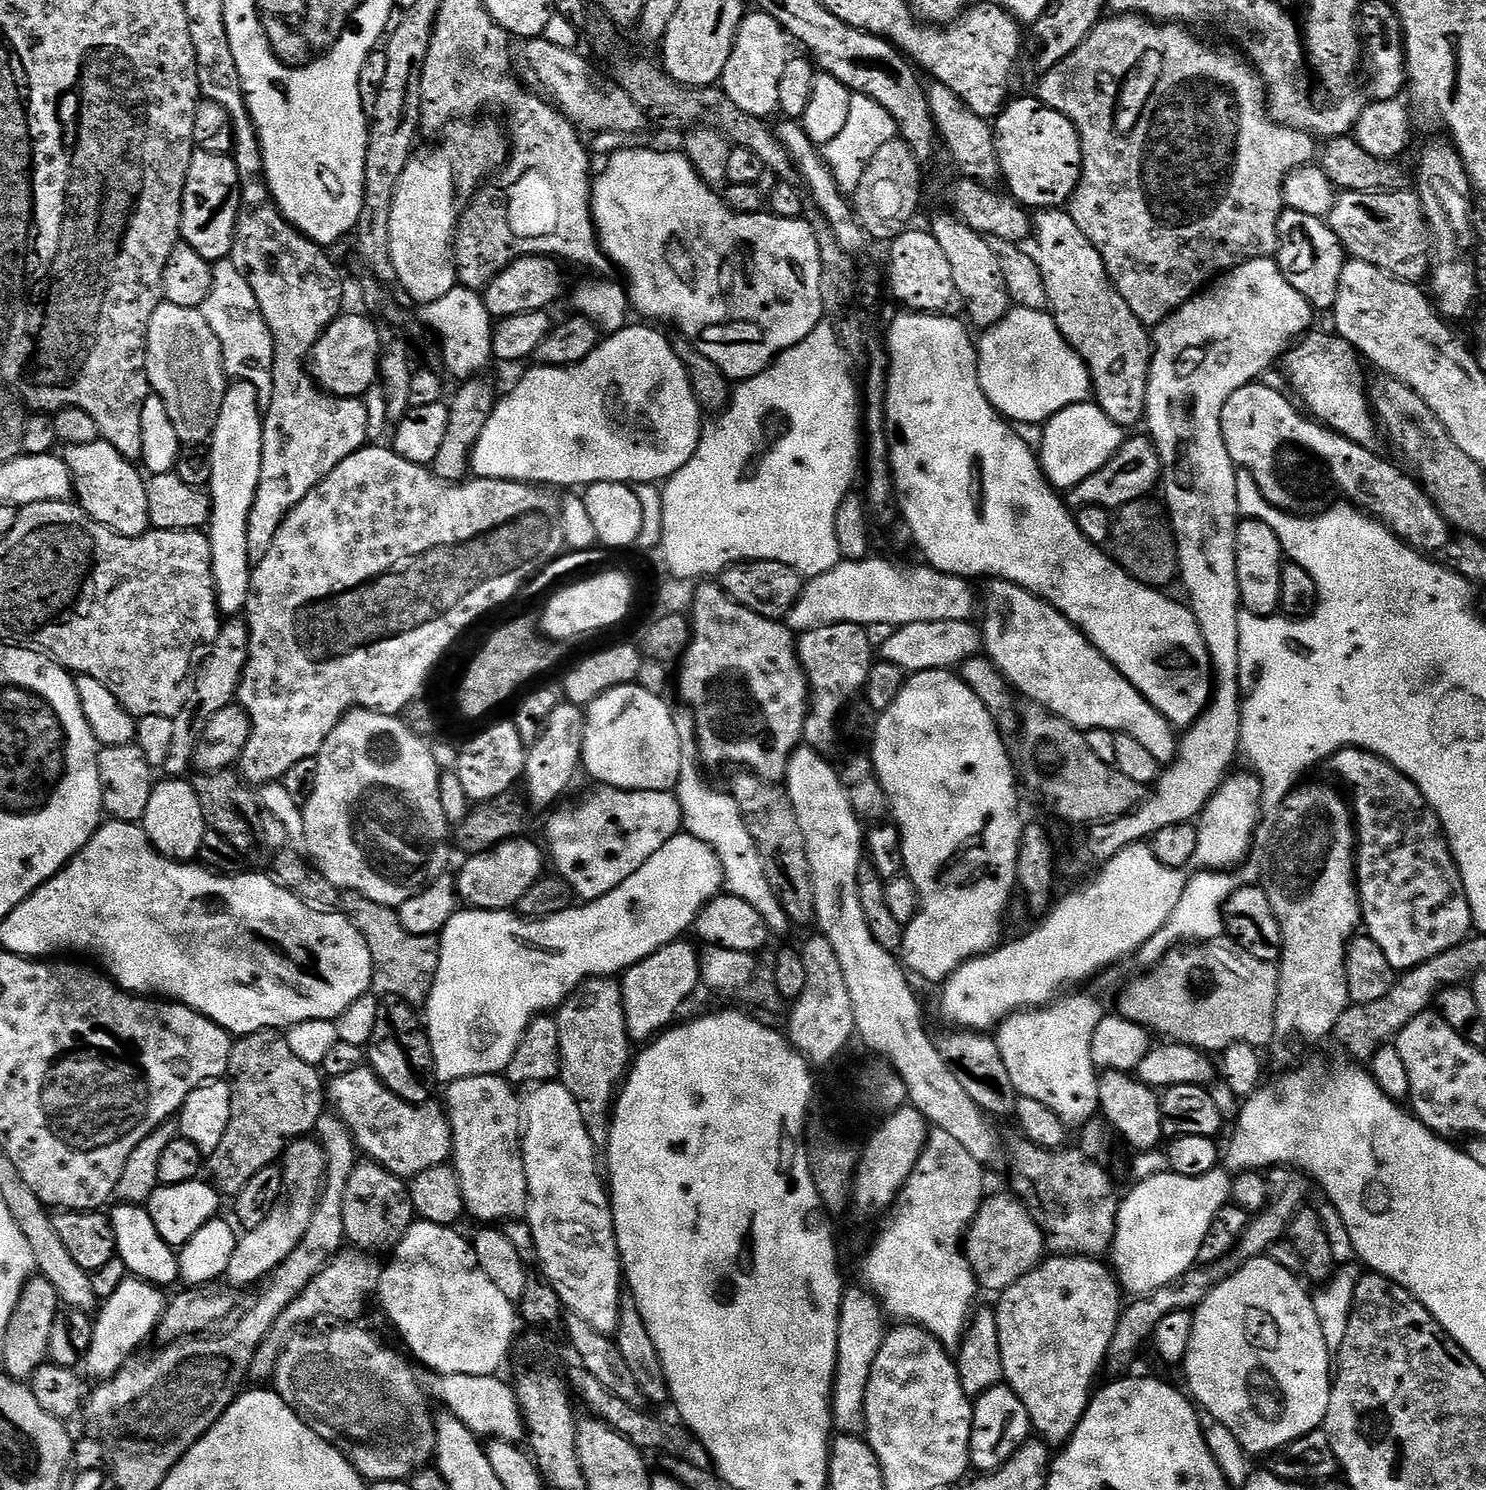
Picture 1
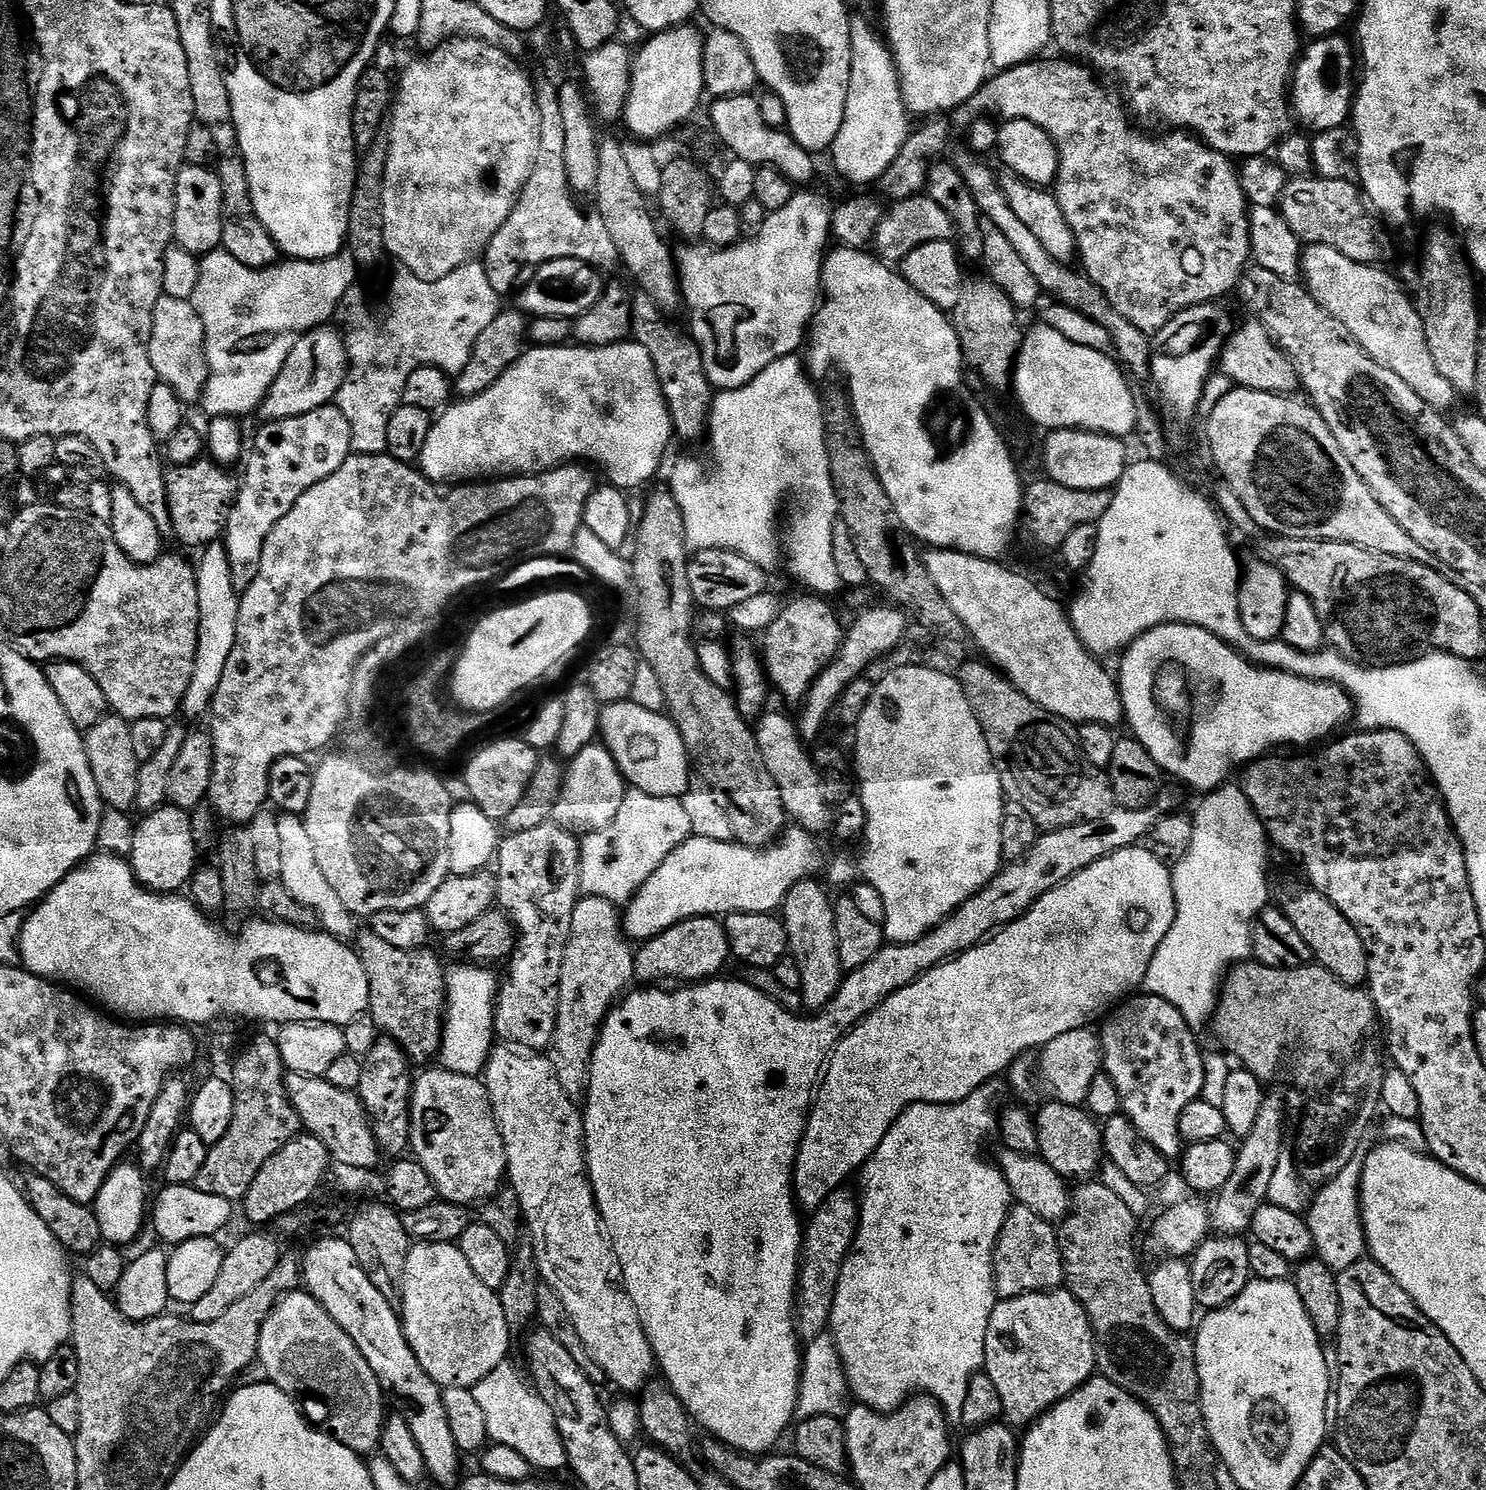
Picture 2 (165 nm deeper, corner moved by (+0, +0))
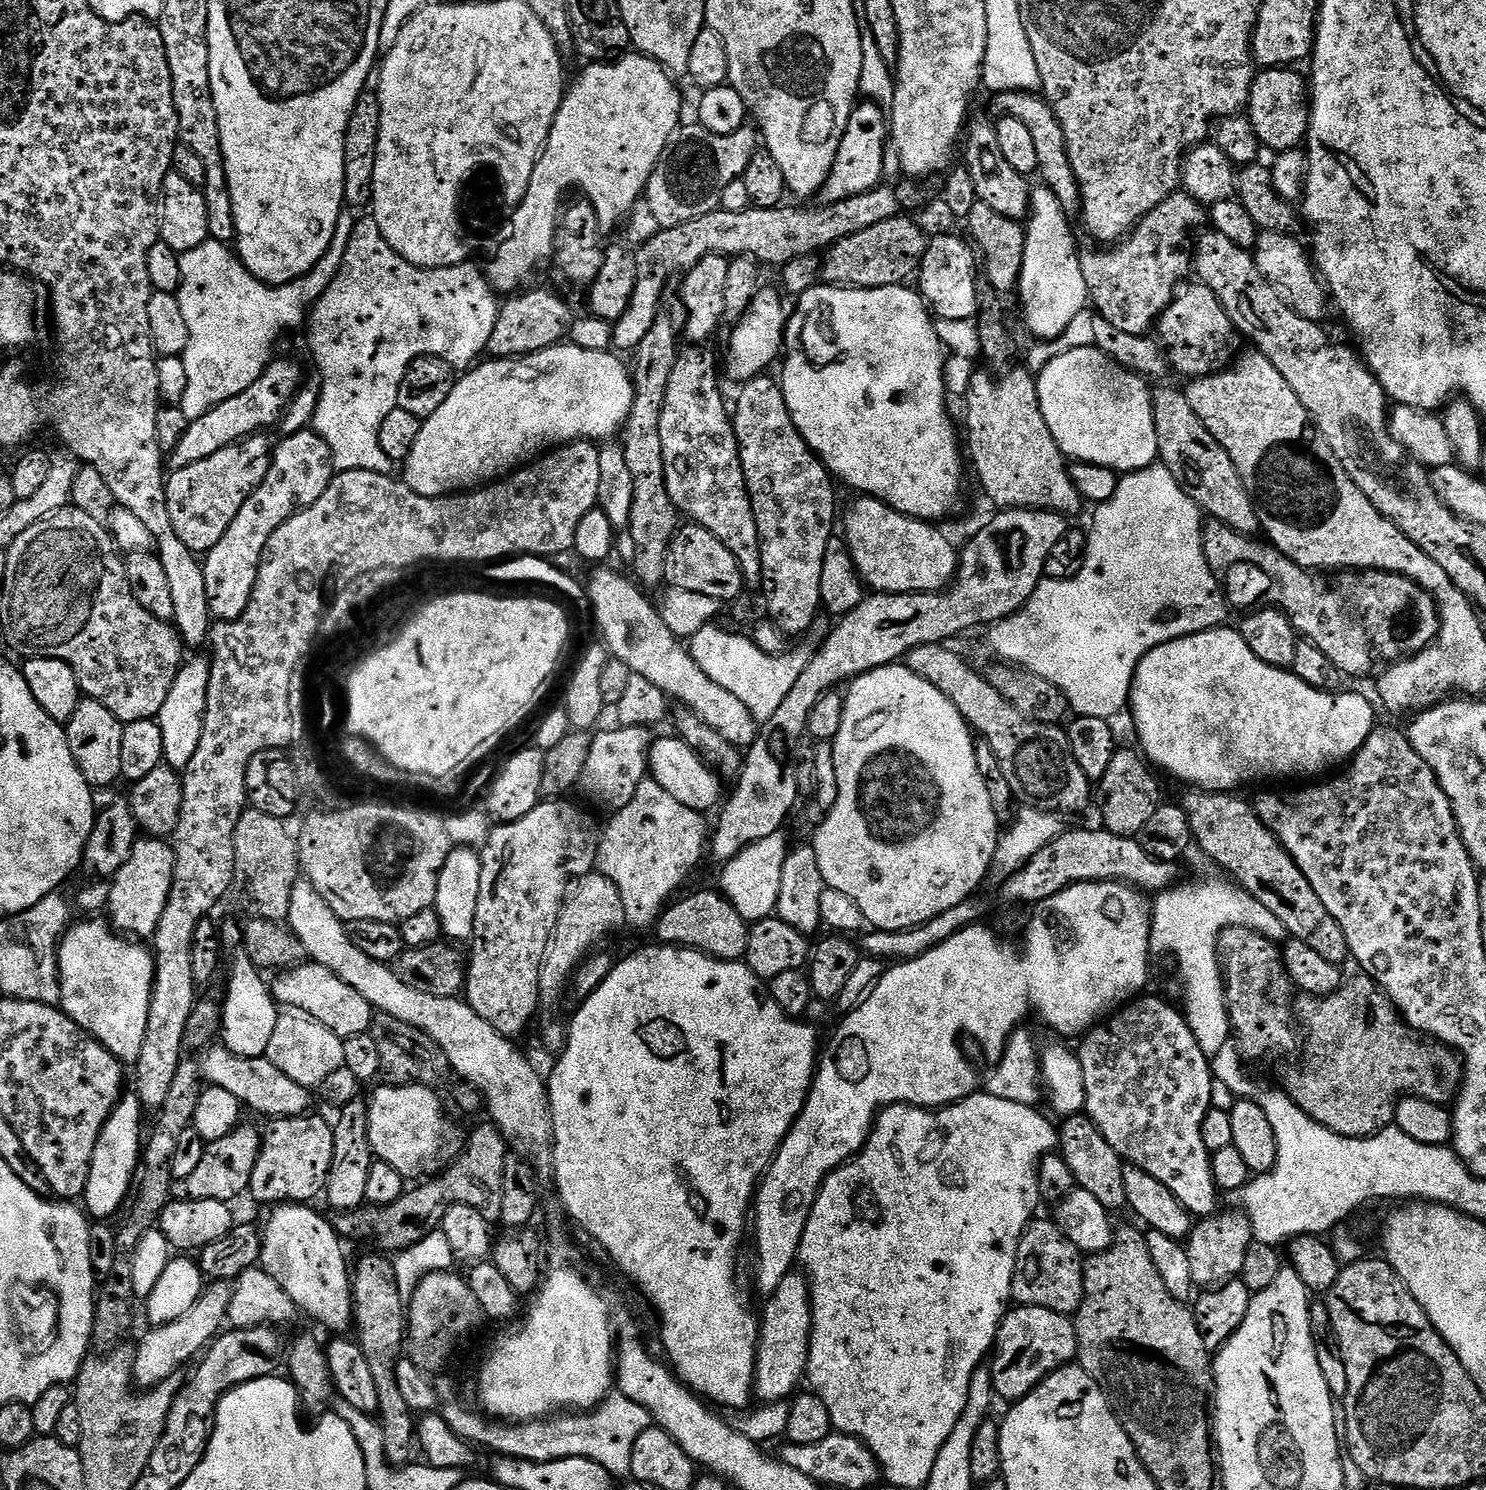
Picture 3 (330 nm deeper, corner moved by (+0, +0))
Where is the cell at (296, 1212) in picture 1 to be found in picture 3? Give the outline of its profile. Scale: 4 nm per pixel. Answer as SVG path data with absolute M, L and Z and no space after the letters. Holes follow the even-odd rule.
M209 1283L204 1289L204 1295L187 1316L169 1324L149 1327L147 1329L149 1332L141 1338L140 1345L135 1345L134 1348L132 1379L135 1387L140 1390L151 1390L156 1385L173 1379L177 1375L175 1372L183 1364L190 1363L189 1365L191 1365L207 1349L208 1345L221 1335L222 1329L225 1327L223 1324L226 1324L228 1320L232 1293L233 1289L227 1283Z

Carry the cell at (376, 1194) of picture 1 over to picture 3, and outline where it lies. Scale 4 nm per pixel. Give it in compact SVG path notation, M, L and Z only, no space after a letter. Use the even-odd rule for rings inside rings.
M364 1256L357 1268L355 1265L352 1281L354 1324L357 1329L360 1327L358 1343L368 1357L370 1374L374 1374L374 1382L378 1386L378 1418L385 1432L385 1457L392 1465L401 1466L413 1463L412 1447L415 1449L418 1444L418 1420L402 1398L401 1387L396 1381L396 1363L401 1359L400 1351L406 1348L408 1317L404 1296L400 1293L400 1273L396 1271L395 1263L384 1256Z

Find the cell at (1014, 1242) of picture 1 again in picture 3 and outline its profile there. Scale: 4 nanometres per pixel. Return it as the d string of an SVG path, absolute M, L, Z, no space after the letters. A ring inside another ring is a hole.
M1033 1219L1020 1239L1016 1273L1012 1279L1012 1300L1020 1306L1045 1308L1071 1317L1080 1308L1085 1261L1080 1249L1064 1237L1064 1231L1055 1222L1040 1219Z

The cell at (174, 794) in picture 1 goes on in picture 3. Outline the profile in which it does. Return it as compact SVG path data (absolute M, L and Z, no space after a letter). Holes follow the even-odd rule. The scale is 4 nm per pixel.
M160 838L137 839L130 858L126 858L126 862L116 871L110 884L112 893L106 908L107 911L112 911L111 923L121 933L132 938L155 937L156 927L170 898L175 869L176 853L172 851L171 843Z

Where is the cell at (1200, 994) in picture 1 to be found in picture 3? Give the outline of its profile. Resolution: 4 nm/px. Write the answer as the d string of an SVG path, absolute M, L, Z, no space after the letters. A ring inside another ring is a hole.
M1360 974L1357 980L1341 983L1338 990L1334 990L1329 996L1319 998L1305 999L1305 1004L1300 1008L1300 1016L1304 1019L1304 1028L1308 1031L1308 1072L1288 1072L1284 1076L1283 1091L1287 1092L1288 1097L1300 1107L1300 1109L1311 1118L1314 1122L1318 1122L1322 1126L1326 1126L1334 1134L1339 1136L1349 1136L1350 1138L1358 1138L1359 1136L1372 1136L1376 1132L1380 1132L1383 1128L1389 1127L1396 1119L1396 1104L1401 1098L1406 1096L1417 1096L1418 1098L1426 1098L1430 1102L1441 1106L1448 1106L1455 1101L1456 1094L1460 1090L1462 1083L1462 1060L1453 1049L1447 1044L1439 1042L1429 1043L1428 1048L1428 1064L1416 1064L1416 1044L1413 1033L1407 1024L1404 1023L1401 1015L1389 1000L1384 989L1367 974Z

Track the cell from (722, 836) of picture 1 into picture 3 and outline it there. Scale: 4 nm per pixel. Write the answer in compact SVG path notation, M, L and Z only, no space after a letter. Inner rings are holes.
M709 626L690 637L690 651L698 666L710 679L718 682L722 690L730 690L730 694L734 694L738 702L748 707L757 722L763 722L771 718L774 710L782 706L786 694L794 690L794 682L802 678L802 670L806 670L806 666L812 661L814 648L813 645L804 644L793 652L773 654L763 652L756 645L755 639L748 637L747 640L742 635L739 631L728 632L719 626Z

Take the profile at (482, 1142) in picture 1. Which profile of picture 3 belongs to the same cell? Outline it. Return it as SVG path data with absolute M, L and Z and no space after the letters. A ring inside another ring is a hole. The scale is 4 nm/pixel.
M384 1082L373 1094L372 1100L367 1101L368 1145L372 1148L372 1155L394 1166L405 1178L431 1178L437 1175L449 1159L448 1151L456 1140L456 1128L448 1121L436 1090L426 1084Z

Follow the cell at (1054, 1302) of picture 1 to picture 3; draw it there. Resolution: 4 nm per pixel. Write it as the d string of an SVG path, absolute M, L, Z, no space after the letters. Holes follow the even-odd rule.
M1013 1307L1005 1312L1004 1320L996 1331L991 1360L992 1388L1001 1401L1013 1404L1023 1396L1029 1396L1051 1372L1076 1360L1076 1325L1069 1317L1054 1310Z

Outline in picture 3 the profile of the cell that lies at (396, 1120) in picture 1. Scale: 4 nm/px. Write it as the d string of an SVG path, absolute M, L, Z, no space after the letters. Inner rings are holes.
M213 1046L207 1049L203 1057L202 1071L211 1087L230 1090L230 1094L234 1094L243 1105L248 1107L249 1104L254 1111L261 1112L267 1118L302 1116L311 1109L308 1107L312 1104L313 1093L308 1087L287 1076L267 1058L251 1060L239 1056L227 1046Z

